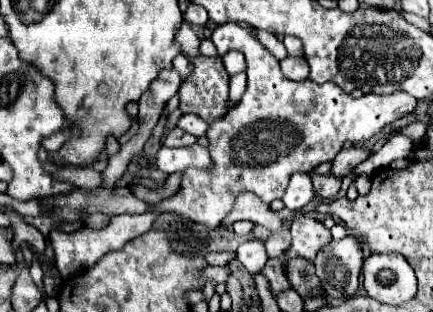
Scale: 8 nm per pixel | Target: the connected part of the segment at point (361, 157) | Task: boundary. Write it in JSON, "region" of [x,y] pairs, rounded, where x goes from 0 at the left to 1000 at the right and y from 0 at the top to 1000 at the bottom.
{"region":[[[806,471],[806,478],[792,478],[774,516],[769,516],[769,535],[764,535],[764,554],[774,567],[797,567],[811,554],[811,542],[838,516],[848,516],[857,503],[857,478],[838,478],[838,471]]]}

